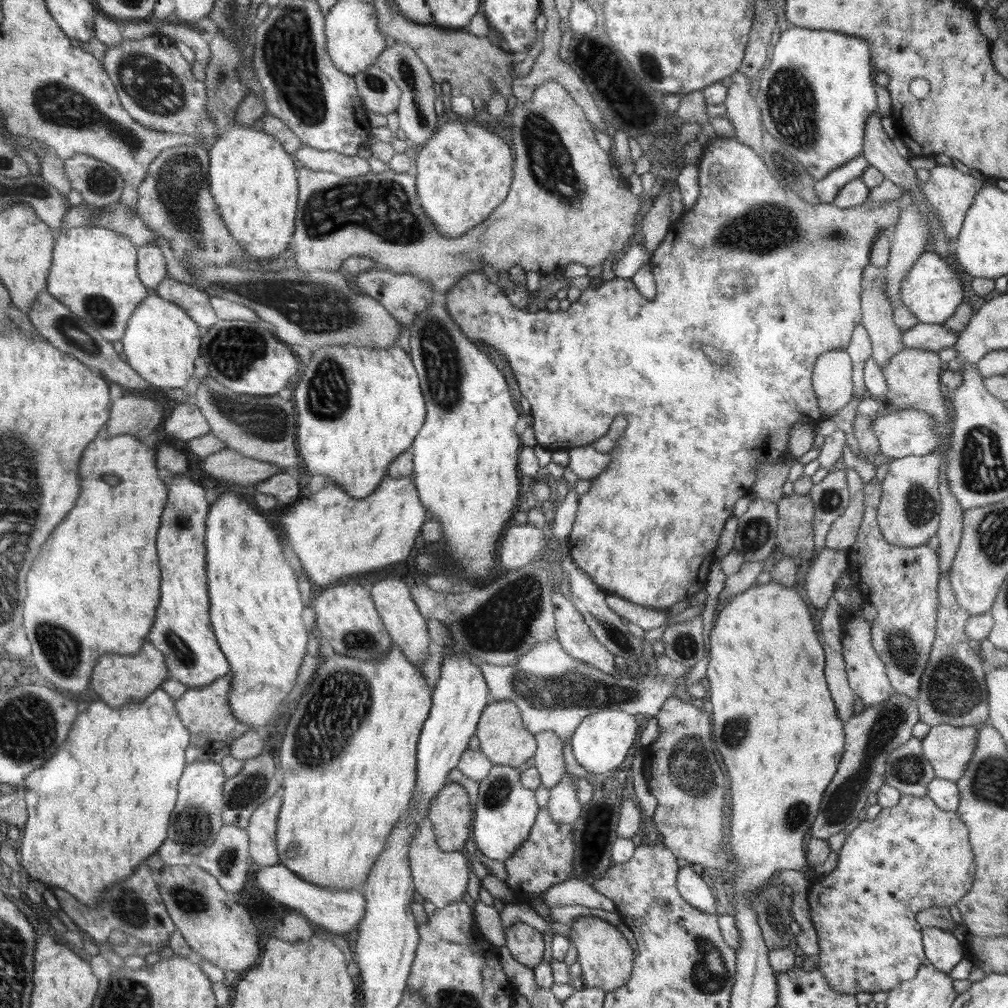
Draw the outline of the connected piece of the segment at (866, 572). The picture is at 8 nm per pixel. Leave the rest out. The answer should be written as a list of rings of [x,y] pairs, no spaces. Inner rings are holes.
[[[876,477],[864,486],[864,517],[857,532],[856,543],[851,547],[849,576],[864,597],[878,611],[878,617],[872,622],[871,641],[874,650],[885,664],[885,671],[891,685],[898,694],[917,698],[921,685],[921,676],[929,662],[932,643],[936,638],[938,616],[937,586],[941,577],[938,554],[927,545],[915,548],[895,546],[886,542],[877,522],[878,506],[881,500],[881,482]]]

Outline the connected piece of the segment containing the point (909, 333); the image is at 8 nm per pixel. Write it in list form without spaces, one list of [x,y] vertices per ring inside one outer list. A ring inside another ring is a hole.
[[[918,323],[903,331],[904,348],[918,348],[932,352],[950,348],[957,343],[958,332],[952,332],[942,325]]]

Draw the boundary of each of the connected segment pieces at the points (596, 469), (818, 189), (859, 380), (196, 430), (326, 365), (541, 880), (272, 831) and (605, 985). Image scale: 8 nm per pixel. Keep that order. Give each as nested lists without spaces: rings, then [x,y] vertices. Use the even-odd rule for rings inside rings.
[[[586,445],[569,449],[570,470],[578,476],[578,479],[592,480],[606,470],[610,464],[611,453],[602,453],[594,449],[592,445]]]
[[[864,155],[857,156],[841,167],[830,171],[816,181],[815,193],[822,203],[832,203],[840,188],[844,188],[853,178],[858,178],[869,167]]]
[[[861,322],[854,327],[852,338],[845,351],[849,354],[853,364],[854,394],[858,394],[860,400],[865,399],[869,394],[864,386],[863,368],[866,360],[871,357],[873,346],[871,345],[870,335]]]
[[[179,404],[163,420],[164,430],[175,439],[192,440],[211,432],[211,428],[195,404]]]
[[[396,342],[390,348],[318,347],[293,390],[292,401],[298,411],[295,443],[308,475],[327,476],[354,499],[376,491],[390,463],[410,449],[426,414],[411,355]]]
[[[540,807],[528,838],[505,860],[507,885],[515,895],[516,901],[531,905],[544,920],[551,920],[549,906],[544,902],[543,894],[552,885],[564,882],[572,872],[574,860],[574,841],[571,825],[558,824],[547,811]]]
[[[280,792],[274,794],[249,817],[245,831],[249,838],[249,855],[254,868],[278,864],[276,829],[282,799]]]
[[[580,915],[571,921],[569,938],[573,939],[576,946],[585,988],[595,987],[608,993],[629,982],[636,952],[620,929],[594,915]]]

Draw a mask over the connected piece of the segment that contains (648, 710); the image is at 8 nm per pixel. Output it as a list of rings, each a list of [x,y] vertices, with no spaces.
[[[557,636],[546,642],[538,642],[526,654],[518,657],[516,664],[501,667],[481,663],[479,671],[488,685],[491,698],[514,703],[520,711],[523,725],[533,735],[552,731],[563,740],[563,744],[571,740],[581,720],[594,712],[618,709],[636,716],[655,717],[680,682],[668,675],[650,675],[644,669],[637,676],[624,674],[620,679],[615,679],[598,668],[573,659],[561,647]]]

